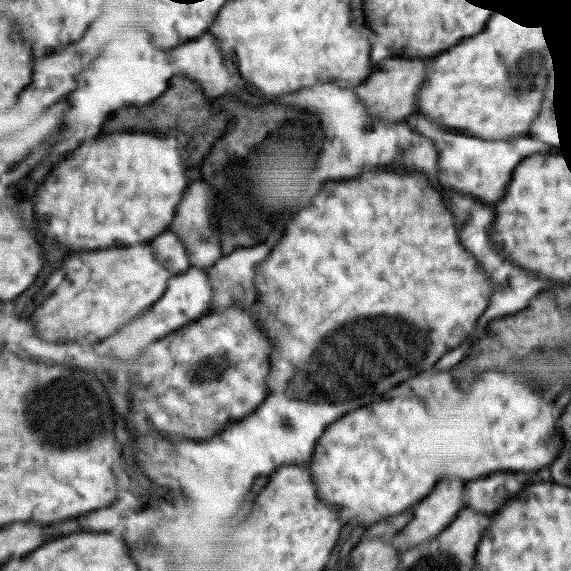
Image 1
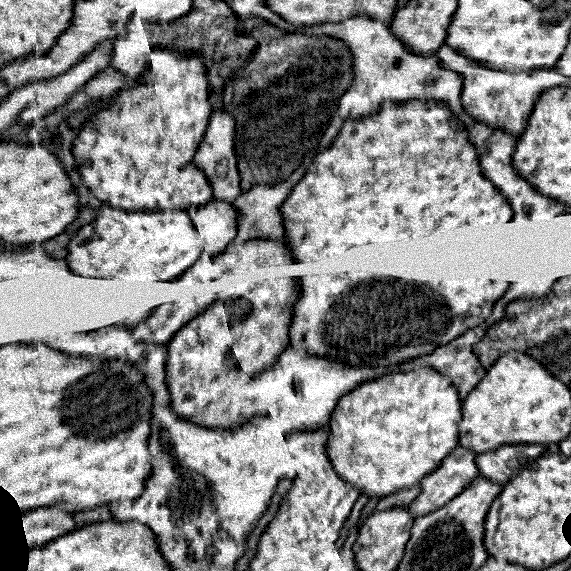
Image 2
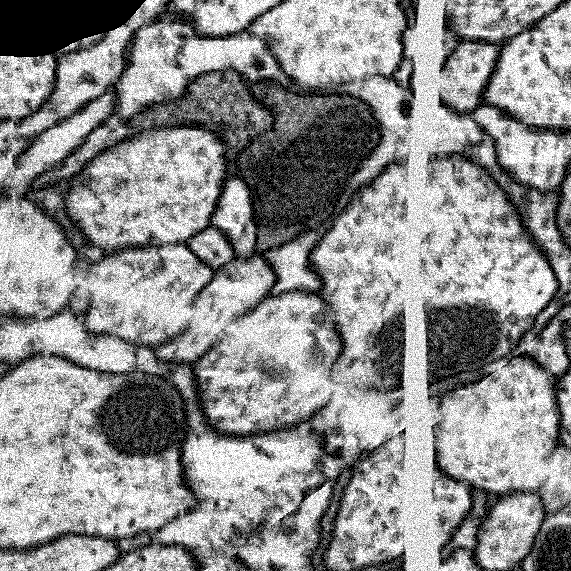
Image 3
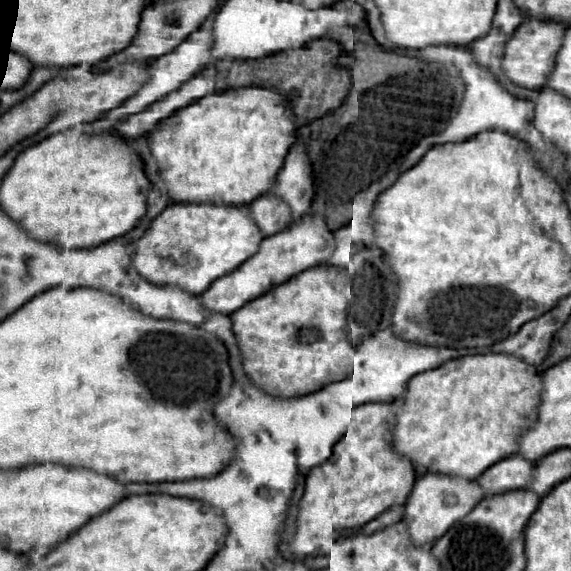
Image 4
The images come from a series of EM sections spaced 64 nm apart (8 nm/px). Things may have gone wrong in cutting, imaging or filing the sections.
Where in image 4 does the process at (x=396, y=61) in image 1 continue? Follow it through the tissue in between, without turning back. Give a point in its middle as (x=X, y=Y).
(x=531, y=54)

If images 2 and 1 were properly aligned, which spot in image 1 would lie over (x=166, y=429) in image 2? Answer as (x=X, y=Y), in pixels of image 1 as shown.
(x=140, y=437)

